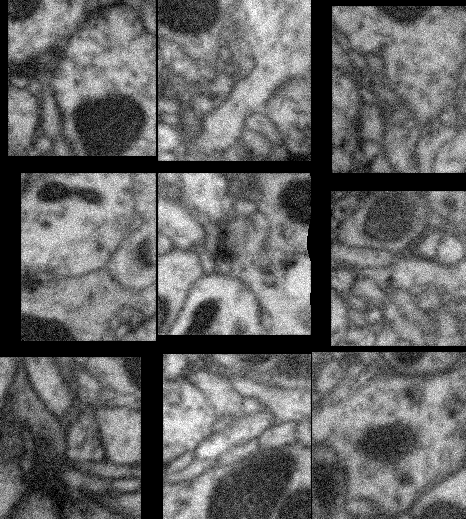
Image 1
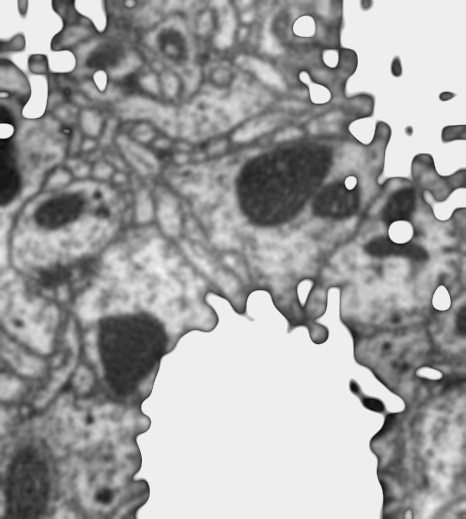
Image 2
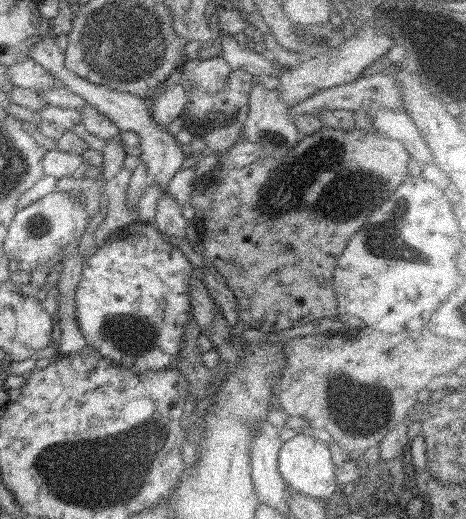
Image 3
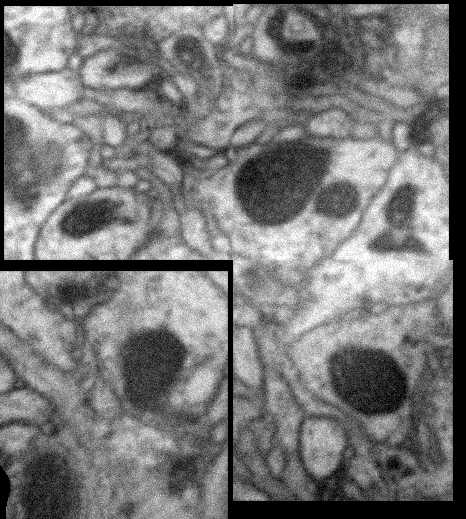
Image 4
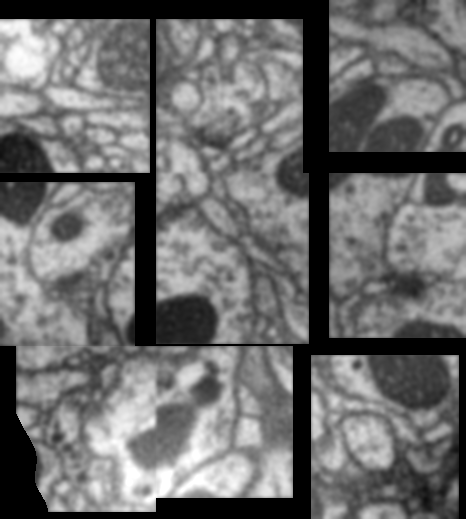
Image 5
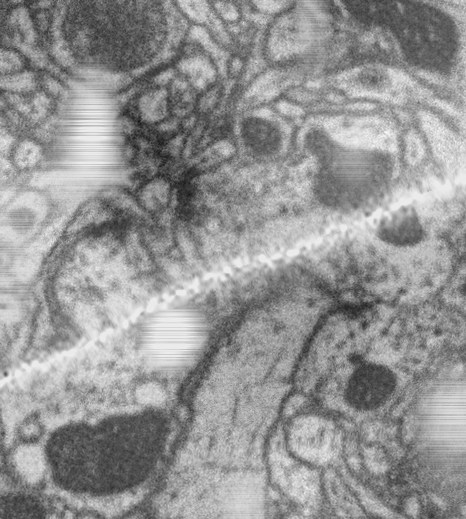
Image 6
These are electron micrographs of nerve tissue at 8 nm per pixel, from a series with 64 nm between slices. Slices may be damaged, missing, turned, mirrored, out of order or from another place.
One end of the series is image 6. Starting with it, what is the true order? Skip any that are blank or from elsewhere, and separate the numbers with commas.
6, 3, 5, 1, 2, 4

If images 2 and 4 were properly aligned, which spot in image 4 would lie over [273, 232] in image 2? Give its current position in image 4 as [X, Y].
[276, 232]

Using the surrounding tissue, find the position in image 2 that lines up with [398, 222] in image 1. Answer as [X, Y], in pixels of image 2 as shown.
[122, 55]

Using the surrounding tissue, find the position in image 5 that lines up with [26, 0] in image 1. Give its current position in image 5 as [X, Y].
[76, 215]

